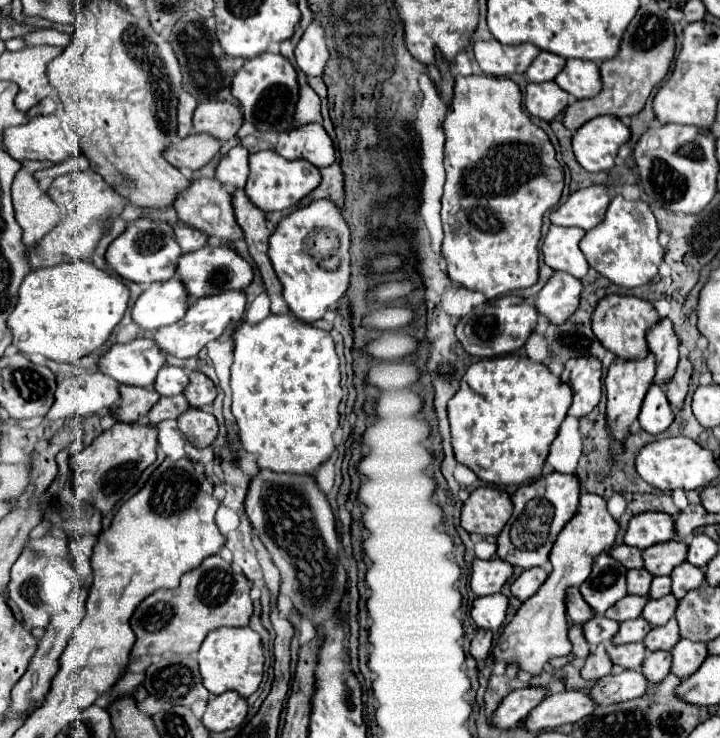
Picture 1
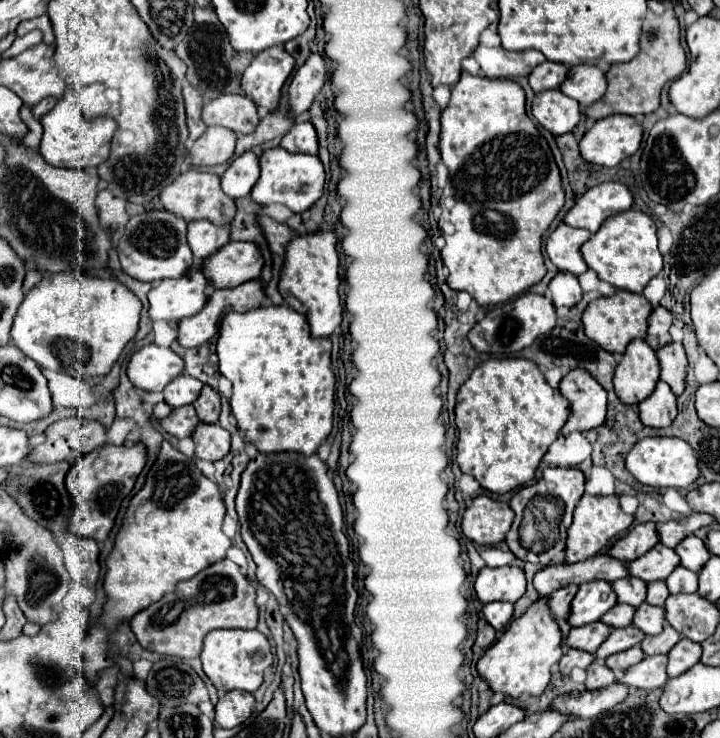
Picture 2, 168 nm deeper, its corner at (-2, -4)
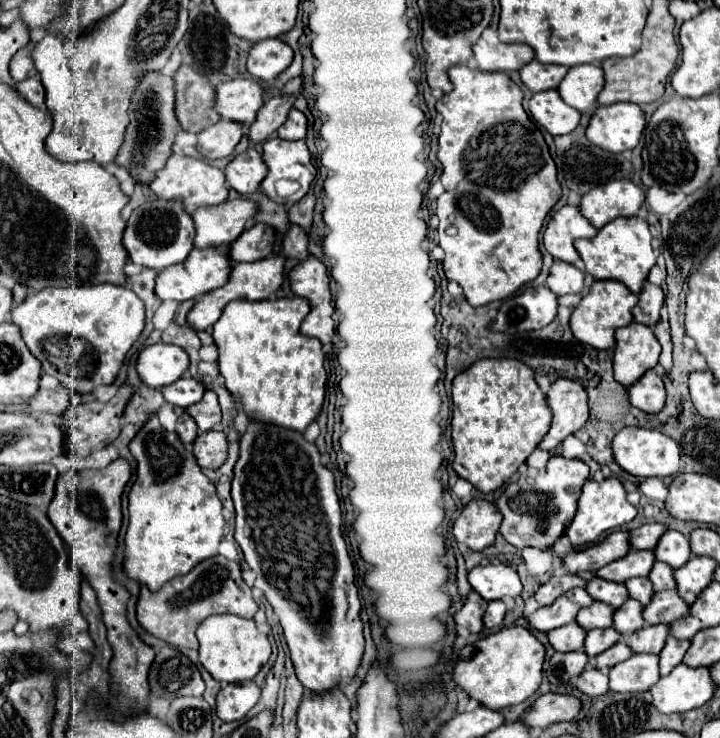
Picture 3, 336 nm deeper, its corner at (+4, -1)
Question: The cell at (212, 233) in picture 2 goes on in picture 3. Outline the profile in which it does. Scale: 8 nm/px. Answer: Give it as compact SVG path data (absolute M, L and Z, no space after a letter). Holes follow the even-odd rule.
M246 199L226 201L218 207L198 207L192 213L196 227L196 249L230 245L250 223L256 213L256 203Z

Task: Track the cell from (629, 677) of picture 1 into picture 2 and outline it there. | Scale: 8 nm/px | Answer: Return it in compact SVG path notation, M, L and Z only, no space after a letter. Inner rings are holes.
M614 682L608 688L594 690L594 692L584 690L584 692L570 692L570 694L556 696L548 706L548 710L554 710L566 716L594 718L610 710L610 706L616 706L622 698L626 698L626 694L628 694L628 688Z

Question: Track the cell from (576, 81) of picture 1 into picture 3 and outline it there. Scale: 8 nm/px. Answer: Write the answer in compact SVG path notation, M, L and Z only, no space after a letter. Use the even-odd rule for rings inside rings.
M576 65L570 67L562 79L558 93L574 109L586 111L596 107L596 97L604 87L604 73L598 65Z

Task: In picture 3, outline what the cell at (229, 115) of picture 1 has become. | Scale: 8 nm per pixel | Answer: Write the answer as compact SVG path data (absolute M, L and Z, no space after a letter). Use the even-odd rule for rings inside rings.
M234 79L216 87L214 111L222 119L252 123L262 105L262 87L254 79Z

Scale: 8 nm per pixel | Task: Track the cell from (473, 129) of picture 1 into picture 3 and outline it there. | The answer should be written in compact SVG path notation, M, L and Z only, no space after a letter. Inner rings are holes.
M454 65L448 73L454 89L436 103L436 111L442 115L438 159L444 173L440 179L446 189L436 201L436 215L442 221L438 235L440 247L446 253L446 279L456 281L464 289L472 307L480 307L490 301L502 301L536 279L542 269L542 255L538 251L540 229L550 209L558 203L562 189L548 145L522 107L522 89L506 73L482 73L466 65Z

